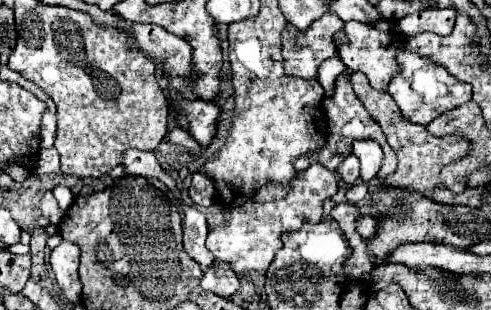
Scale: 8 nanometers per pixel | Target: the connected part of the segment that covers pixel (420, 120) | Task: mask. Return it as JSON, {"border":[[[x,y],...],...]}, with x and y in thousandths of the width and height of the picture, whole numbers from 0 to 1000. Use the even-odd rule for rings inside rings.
{"border":[[[815,161],[807,194],[819,206],[819,232],[794,265],[790,303],[802,316],[819,374],[827,374],[831,394],[868,406],[896,368],[925,355],[961,323],[961,277],[929,258],[896,206],[884,206],[880,194],[868,194],[843,168],[827,168],[827,161]]]}

